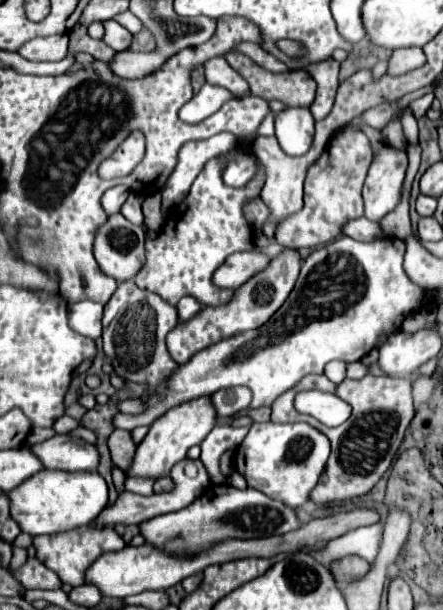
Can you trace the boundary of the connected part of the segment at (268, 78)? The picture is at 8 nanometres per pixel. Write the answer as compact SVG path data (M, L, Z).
M229 52L225 56L229 66L237 70L249 84L249 90L267 100L281 100L287 106L311 106L315 100L317 84L307 74L307 70L289 70L283 74L273 74L251 62L243 54Z

